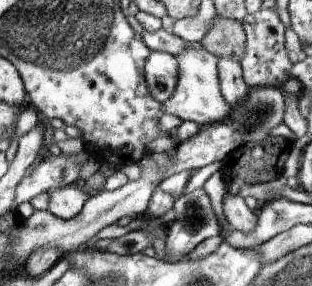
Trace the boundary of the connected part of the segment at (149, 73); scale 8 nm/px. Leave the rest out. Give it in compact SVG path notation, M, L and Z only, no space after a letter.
M152 51L145 61L144 76L149 94L160 103L171 98L180 76L180 60L174 55Z

